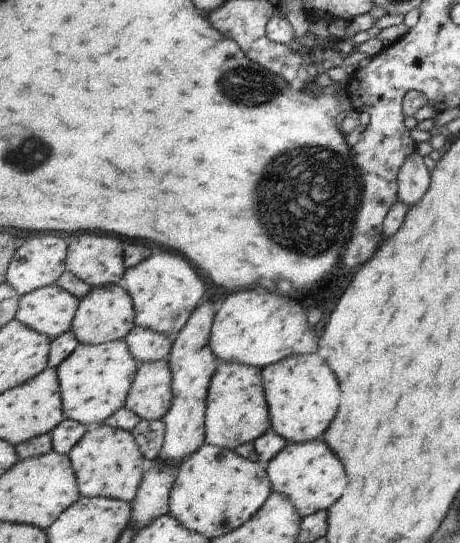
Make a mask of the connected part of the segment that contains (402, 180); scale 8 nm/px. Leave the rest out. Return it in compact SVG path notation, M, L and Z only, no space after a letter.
M417 152L404 162L398 174L399 198L412 206L420 202L432 184L431 171L426 168L424 158Z

